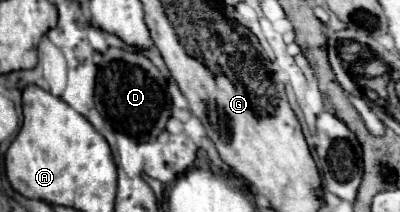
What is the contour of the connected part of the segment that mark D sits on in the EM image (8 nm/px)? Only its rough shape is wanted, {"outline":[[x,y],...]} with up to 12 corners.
{"outline":[[108,48],[100,114],[152,142],[170,118],[166,78],[140,52]]}

